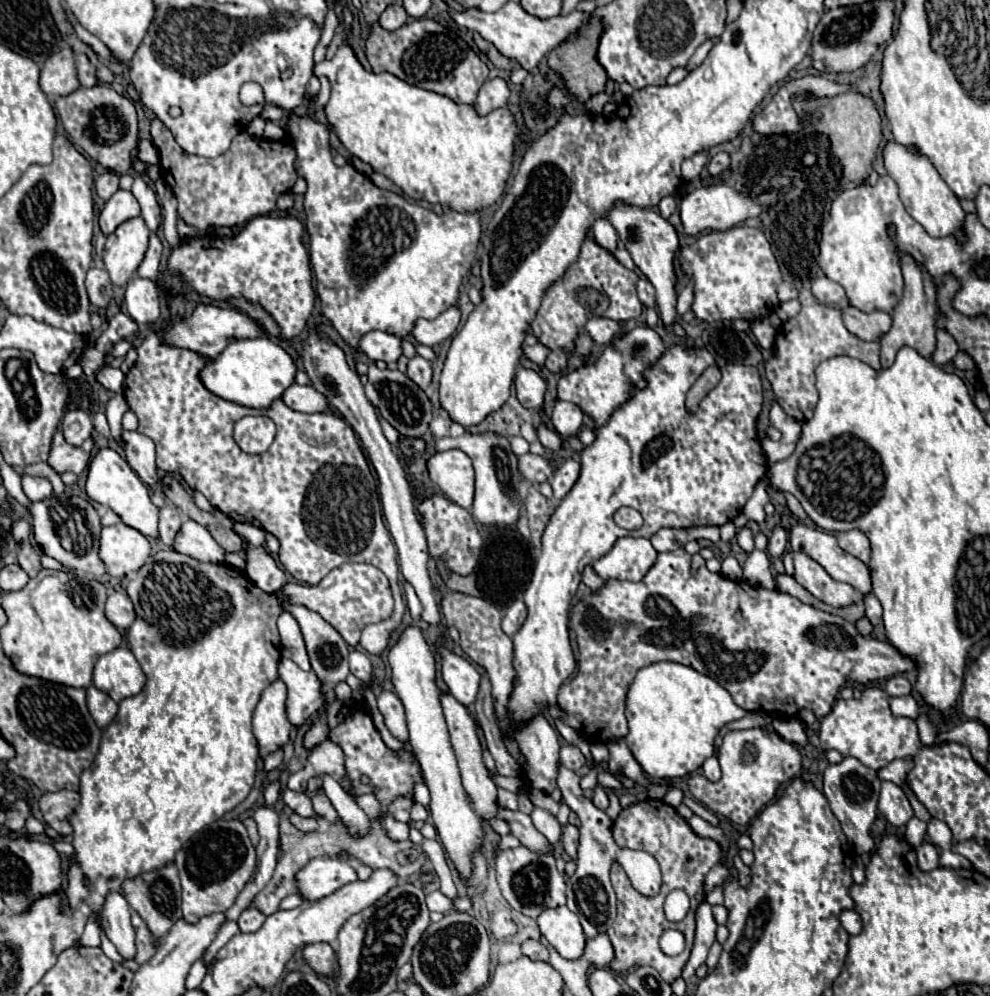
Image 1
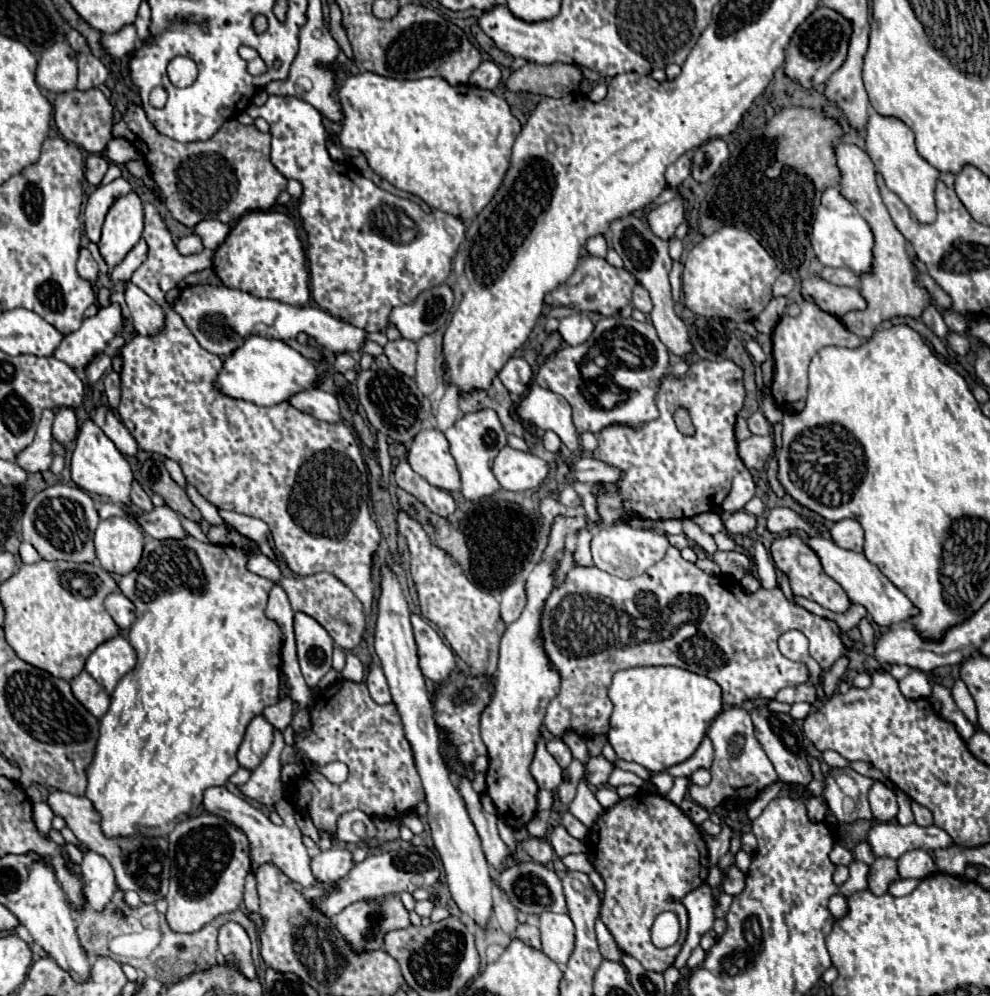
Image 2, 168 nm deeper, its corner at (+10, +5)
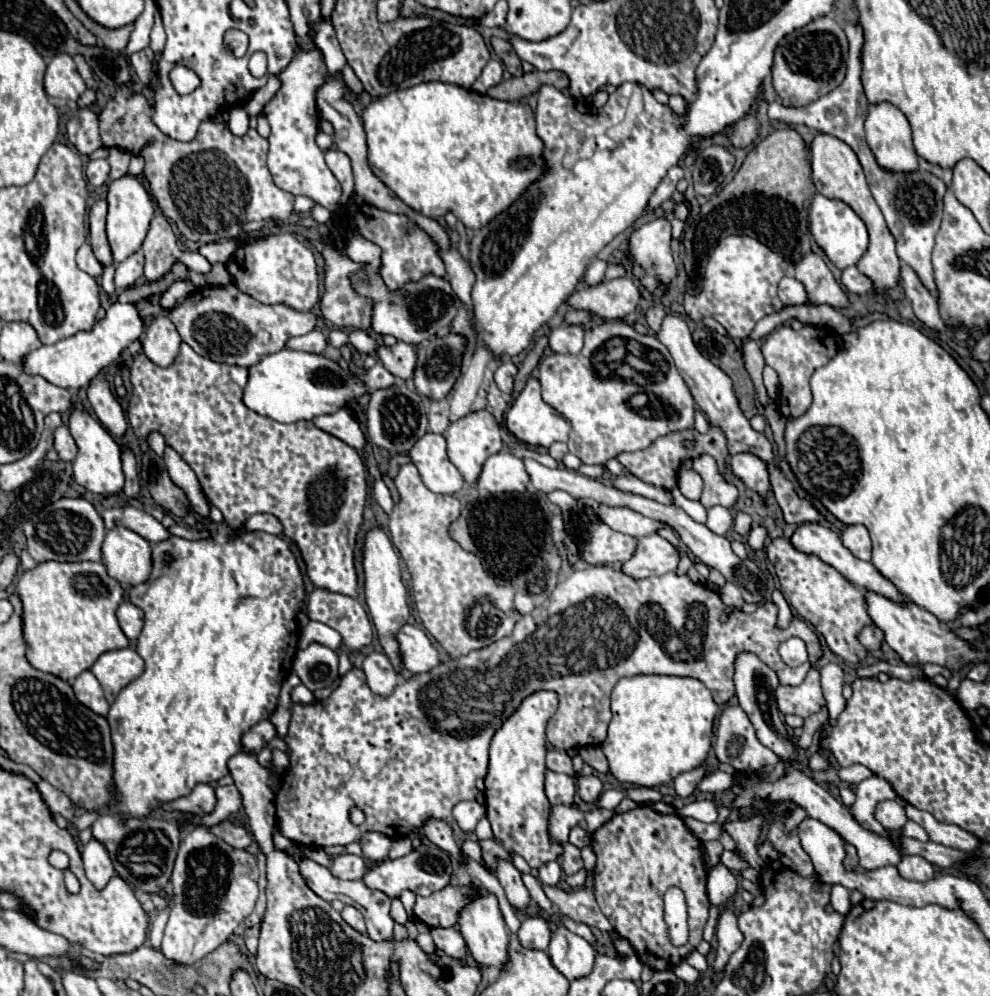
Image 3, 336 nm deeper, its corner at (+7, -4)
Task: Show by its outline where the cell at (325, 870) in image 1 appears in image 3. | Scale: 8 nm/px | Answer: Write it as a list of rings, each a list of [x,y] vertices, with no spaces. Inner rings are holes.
[[[341,854],[333,860],[331,872],[343,880],[361,880],[367,872],[367,866],[361,856],[355,854]]]

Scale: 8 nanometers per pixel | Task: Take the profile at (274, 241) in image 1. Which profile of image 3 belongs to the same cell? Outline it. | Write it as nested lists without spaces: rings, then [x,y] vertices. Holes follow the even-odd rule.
[[[293,233],[275,234],[239,246],[227,262],[227,270],[235,284],[239,284],[241,292],[263,304],[285,302],[295,310],[311,310],[319,302],[319,276],[313,252],[305,248]]]

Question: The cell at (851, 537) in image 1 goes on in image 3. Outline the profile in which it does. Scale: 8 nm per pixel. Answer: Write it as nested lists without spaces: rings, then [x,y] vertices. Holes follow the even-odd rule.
[[[857,524],[857,526],[849,526],[843,534],[841,534],[843,544],[851,550],[853,556],[861,558],[861,560],[871,560],[871,538],[865,526]]]

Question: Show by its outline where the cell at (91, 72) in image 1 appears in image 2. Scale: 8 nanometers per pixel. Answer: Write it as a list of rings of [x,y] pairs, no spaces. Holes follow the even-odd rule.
[[[70,31],[68,43],[78,59],[78,89],[86,91],[86,89],[102,85],[108,79],[108,69],[104,67],[104,63],[100,59],[96,59],[90,53],[86,39],[78,31]]]

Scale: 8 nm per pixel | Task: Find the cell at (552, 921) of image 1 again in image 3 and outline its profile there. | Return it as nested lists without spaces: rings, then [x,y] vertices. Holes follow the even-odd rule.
[[[559,926],[553,932],[547,954],[551,956],[555,968],[567,978],[577,980],[591,974],[595,964],[595,948],[587,944],[581,936],[575,936],[565,926]]]

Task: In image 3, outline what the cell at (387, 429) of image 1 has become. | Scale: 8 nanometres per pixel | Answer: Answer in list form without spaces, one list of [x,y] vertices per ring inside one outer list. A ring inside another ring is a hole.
[[[374,485],[373,493],[377,503],[381,506],[381,508],[385,511],[387,515],[390,515],[394,507],[394,501],[387,486]]]

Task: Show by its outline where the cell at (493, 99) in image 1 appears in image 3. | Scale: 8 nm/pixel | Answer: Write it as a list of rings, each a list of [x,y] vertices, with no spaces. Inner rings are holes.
[[[489,60],[487,66],[483,68],[481,76],[477,78],[477,82],[471,88],[475,92],[479,92],[479,94],[485,94],[487,88],[491,88],[491,86],[501,82],[501,76],[503,76],[503,64],[499,60]]]

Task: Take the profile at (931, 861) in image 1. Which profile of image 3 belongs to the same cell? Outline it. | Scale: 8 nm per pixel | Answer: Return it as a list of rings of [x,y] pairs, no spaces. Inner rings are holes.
[[[903,856],[901,862],[897,864],[897,870],[905,880],[917,880],[917,882],[927,882],[935,876],[933,866],[921,856]]]

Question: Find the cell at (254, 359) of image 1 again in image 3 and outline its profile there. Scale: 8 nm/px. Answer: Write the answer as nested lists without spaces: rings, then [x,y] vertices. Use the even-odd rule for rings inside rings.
[[[283,348],[275,354],[265,356],[259,364],[249,368],[249,382],[245,386],[243,402],[261,416],[269,416],[277,422],[297,422],[313,420],[315,416],[333,414],[339,408],[345,408],[349,400],[355,400],[363,394],[371,394],[381,388],[395,384],[395,376],[377,362],[369,370],[343,370],[335,360],[329,360],[321,354],[301,352]]]

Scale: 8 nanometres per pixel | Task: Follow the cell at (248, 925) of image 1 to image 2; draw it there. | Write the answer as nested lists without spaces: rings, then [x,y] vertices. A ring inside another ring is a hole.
[[[228,921],[220,927],[218,947],[226,959],[236,959],[236,967],[240,967],[248,979],[256,975],[254,963],[250,959],[250,937],[240,923]]]

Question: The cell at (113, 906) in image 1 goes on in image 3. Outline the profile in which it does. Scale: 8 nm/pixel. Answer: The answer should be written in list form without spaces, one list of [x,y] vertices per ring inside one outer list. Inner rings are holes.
[[[91,838],[83,848],[81,848],[81,856],[83,856],[83,864],[85,864],[85,874],[87,878],[97,886],[103,888],[103,884],[107,884],[107,880],[115,874],[111,858],[105,850],[105,846]]]

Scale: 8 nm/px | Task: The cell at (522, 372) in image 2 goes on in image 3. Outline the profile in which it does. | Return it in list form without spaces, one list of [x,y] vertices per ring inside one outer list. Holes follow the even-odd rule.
[[[503,360],[501,366],[495,370],[495,384],[497,384],[497,388],[499,388],[501,392],[505,392],[505,394],[511,394],[515,374],[517,374],[515,364],[513,364],[511,360]]]

